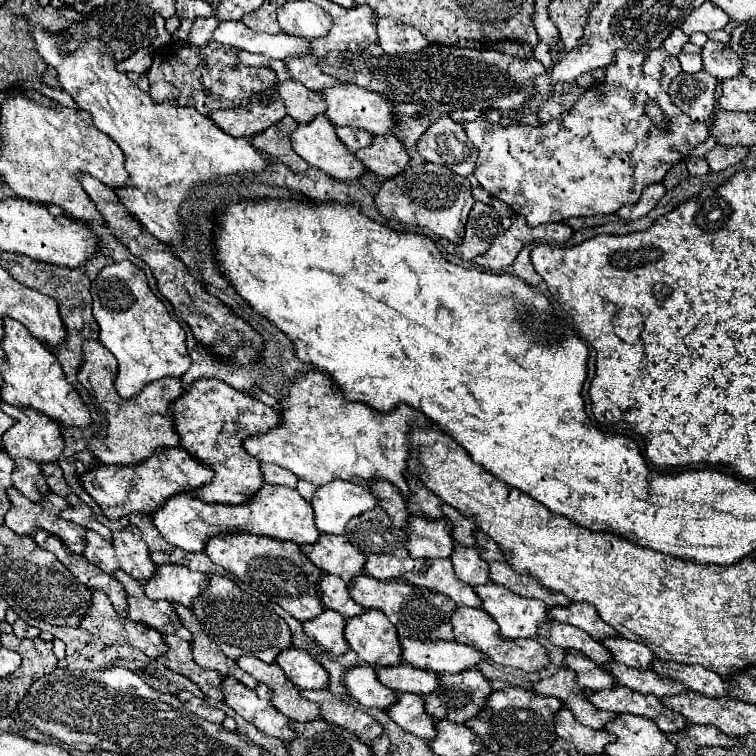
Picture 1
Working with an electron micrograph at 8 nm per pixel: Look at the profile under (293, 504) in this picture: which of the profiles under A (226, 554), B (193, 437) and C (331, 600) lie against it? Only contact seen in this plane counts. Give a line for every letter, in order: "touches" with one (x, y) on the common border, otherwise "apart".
A: touches (252, 533)
B: touches (222, 502)
C: apart

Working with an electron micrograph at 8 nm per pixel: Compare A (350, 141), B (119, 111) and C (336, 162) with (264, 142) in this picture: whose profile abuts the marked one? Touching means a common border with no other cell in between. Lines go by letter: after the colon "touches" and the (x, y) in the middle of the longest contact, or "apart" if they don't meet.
A: apart
B: touches (257, 148)
C: touches (294, 150)

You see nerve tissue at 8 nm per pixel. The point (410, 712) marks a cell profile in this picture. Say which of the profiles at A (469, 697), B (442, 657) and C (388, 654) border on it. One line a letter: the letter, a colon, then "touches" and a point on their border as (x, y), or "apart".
A: touches (425, 709)
B: apart
C: apart

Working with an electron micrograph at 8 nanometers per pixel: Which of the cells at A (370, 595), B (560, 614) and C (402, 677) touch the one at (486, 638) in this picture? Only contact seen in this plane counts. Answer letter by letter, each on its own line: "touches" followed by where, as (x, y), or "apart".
A: touches (451, 623)
B: apart
C: apart

